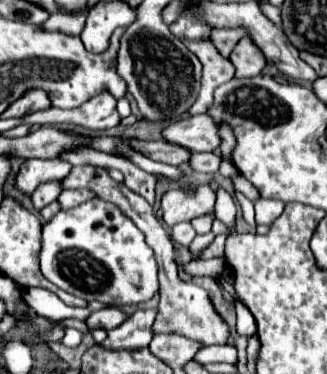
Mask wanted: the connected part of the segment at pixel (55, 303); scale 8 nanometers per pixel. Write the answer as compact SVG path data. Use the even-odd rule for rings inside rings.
M30 288L24 290L24 300L40 314L52 320L62 320L62 318L78 318L78 320L86 320L92 312L106 307L105 304L96 300L89 302L87 306L66 306L54 292L46 290L46 288Z

